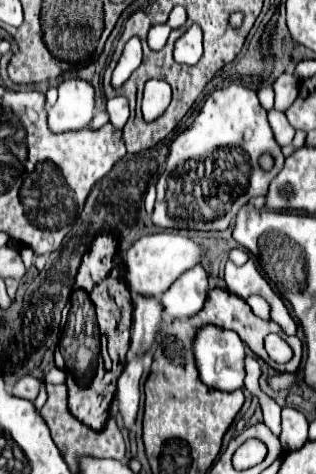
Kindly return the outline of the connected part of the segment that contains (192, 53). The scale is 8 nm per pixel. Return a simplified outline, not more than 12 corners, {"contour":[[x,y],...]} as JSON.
{"contour":[[191,25],[175,41],[173,57],[195,65],[203,55],[203,33]]}

